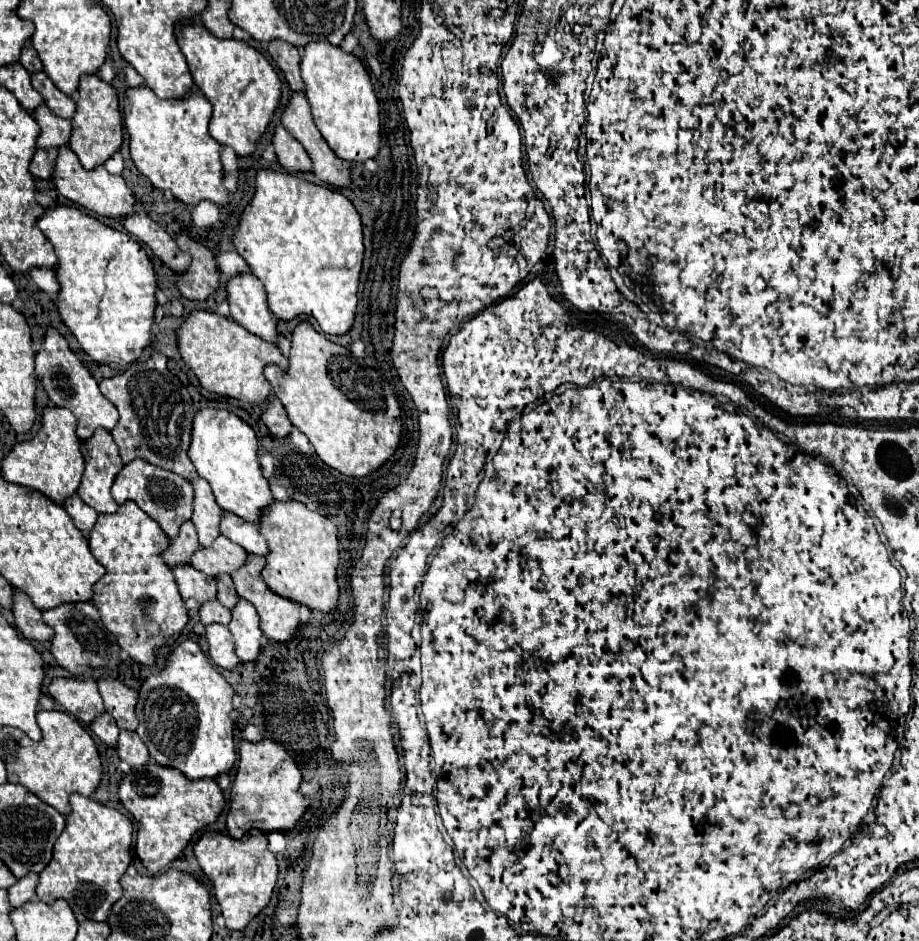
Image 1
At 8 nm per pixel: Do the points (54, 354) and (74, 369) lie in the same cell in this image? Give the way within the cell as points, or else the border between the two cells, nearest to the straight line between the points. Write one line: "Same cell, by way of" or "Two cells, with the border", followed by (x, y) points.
Same cell, by way of (64, 362)

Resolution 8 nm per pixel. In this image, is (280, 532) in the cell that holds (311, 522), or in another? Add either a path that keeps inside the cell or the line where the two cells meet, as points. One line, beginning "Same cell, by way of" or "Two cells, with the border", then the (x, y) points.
Same cell, by way of (298, 537)

